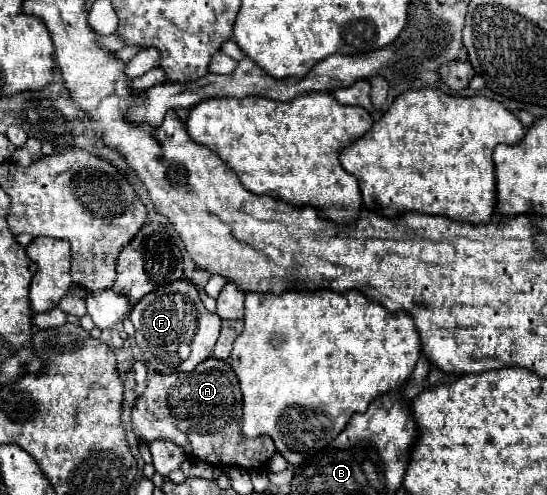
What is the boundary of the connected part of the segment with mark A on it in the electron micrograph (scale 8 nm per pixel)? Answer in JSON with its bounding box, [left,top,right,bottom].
[131,358,275,470]

